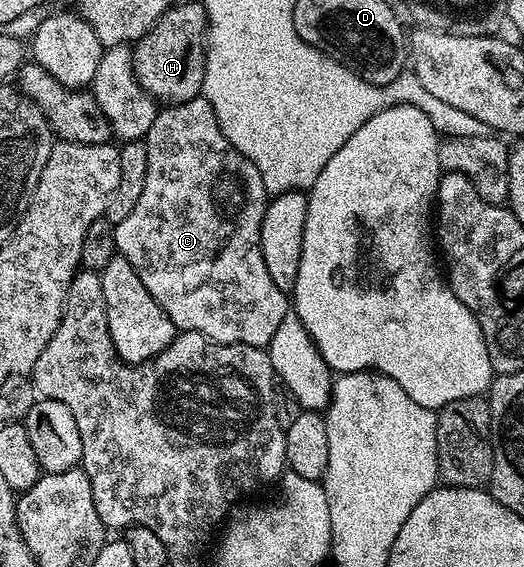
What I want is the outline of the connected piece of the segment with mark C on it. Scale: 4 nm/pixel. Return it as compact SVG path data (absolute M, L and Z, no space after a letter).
M198 97L186 103L175 103L158 110L155 121L146 133L143 142L147 149L147 178L143 181L143 193L139 196L135 209L131 209L128 217L123 217L123 221L115 224L117 254L127 257L127 261L135 265L135 273L139 273L139 281L147 285L147 293L151 293L151 297L159 301L163 313L167 313L167 317L171 317L171 321L181 331L197 331L205 339L212 339L215 343L242 343L262 349L268 348L271 337L275 337L275 329L279 329L283 317L291 309L291 303L271 281L263 259L260 227L263 225L267 192L259 169L255 169L255 165L251 165L251 161L247 161L247 157L243 157L243 153L239 153L239 149L235 149L235 145L227 141L227 137L223 137L219 129L219 121L215 121L215 109L211 109L211 105L204 97Z

